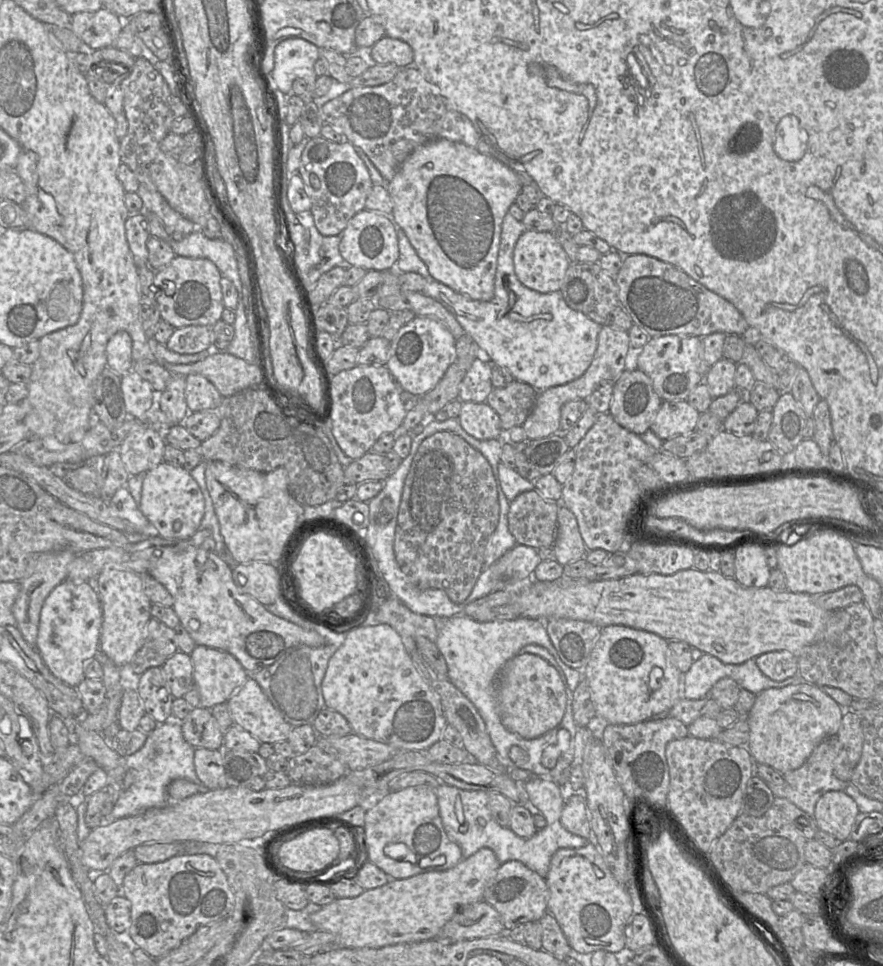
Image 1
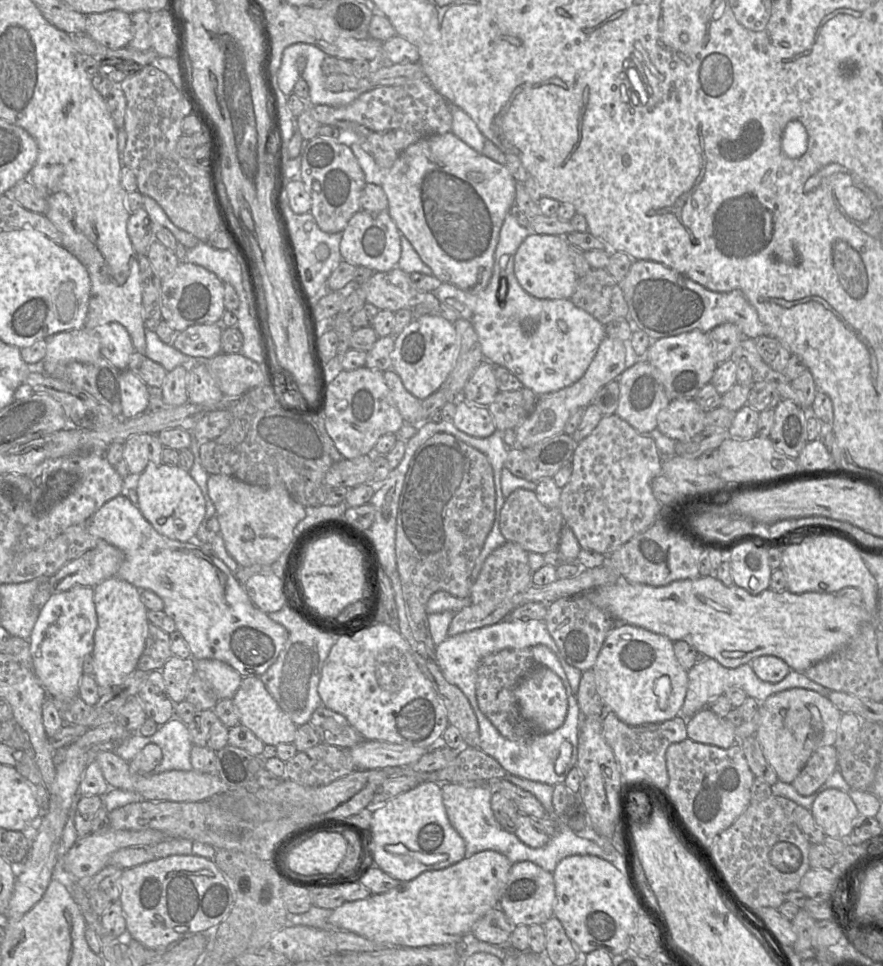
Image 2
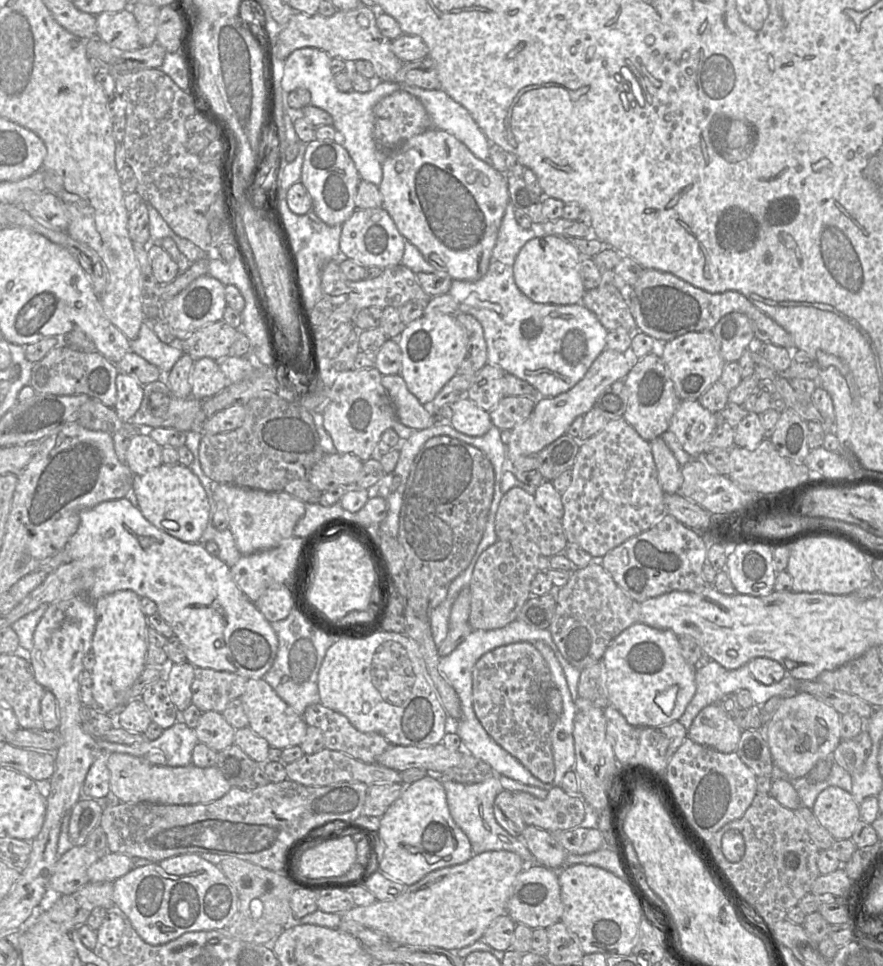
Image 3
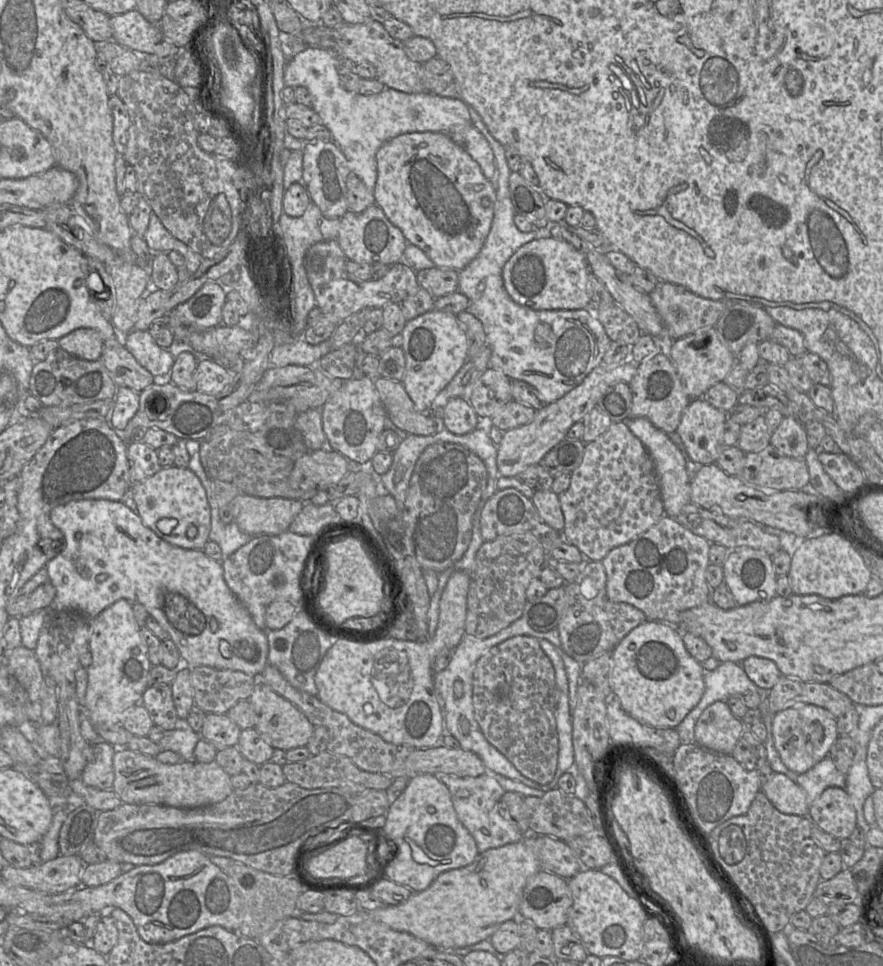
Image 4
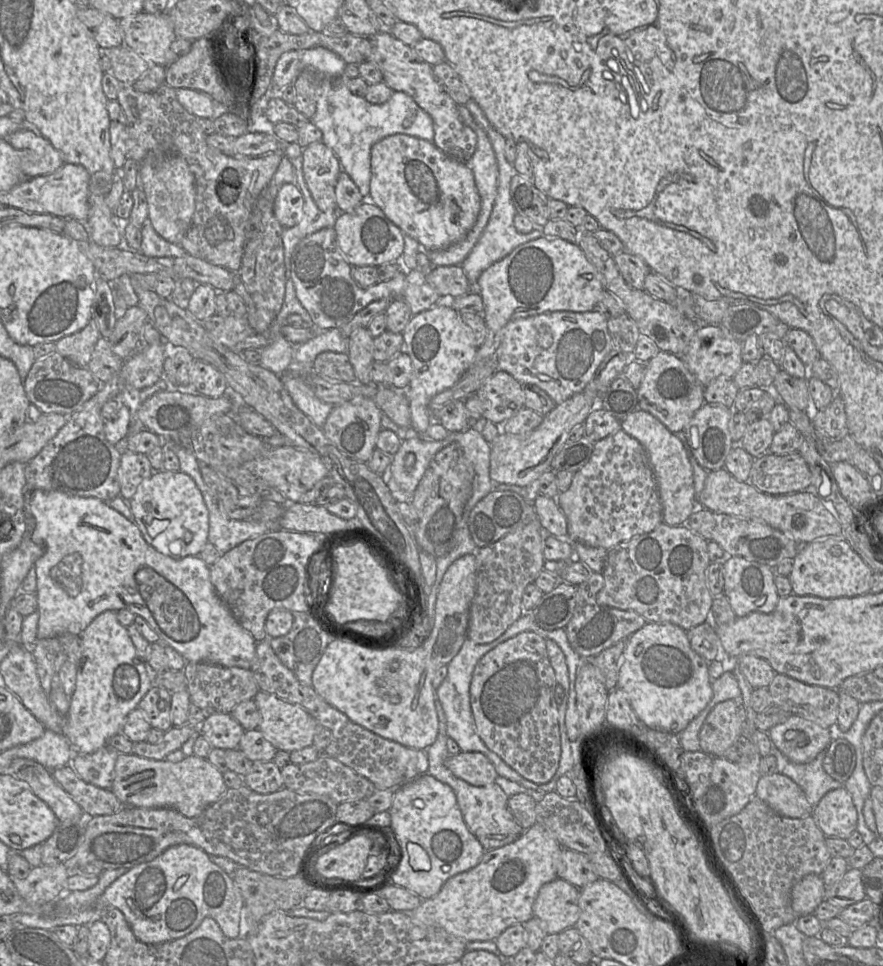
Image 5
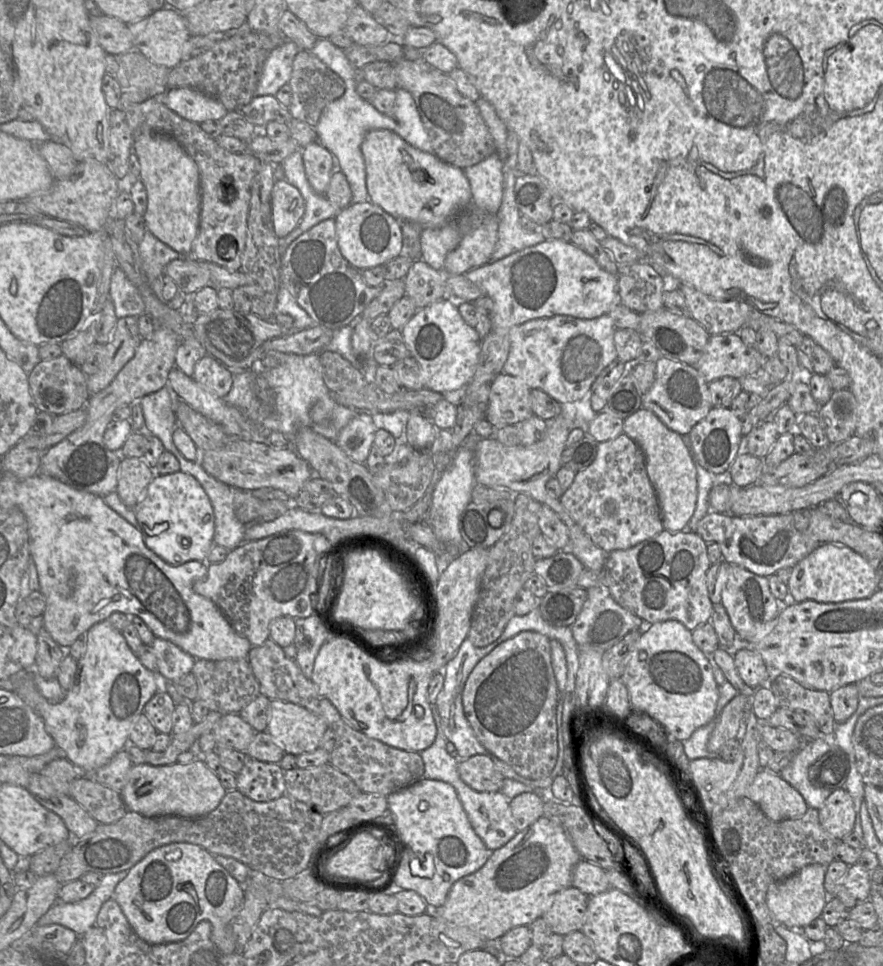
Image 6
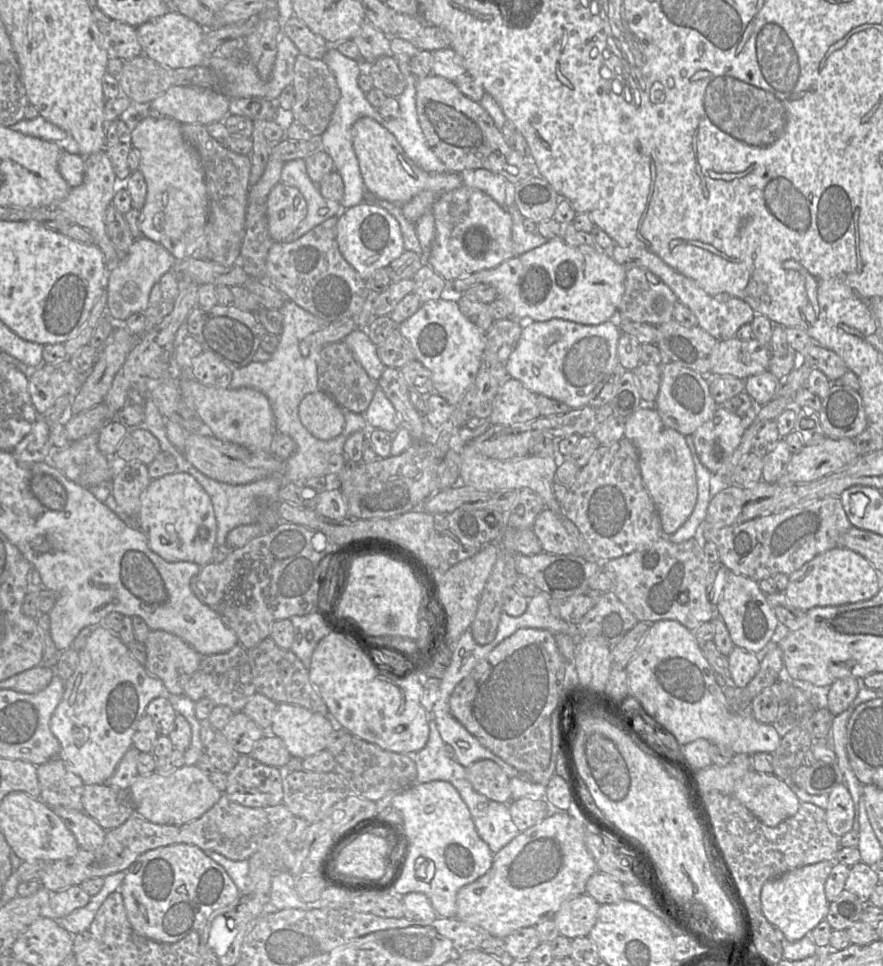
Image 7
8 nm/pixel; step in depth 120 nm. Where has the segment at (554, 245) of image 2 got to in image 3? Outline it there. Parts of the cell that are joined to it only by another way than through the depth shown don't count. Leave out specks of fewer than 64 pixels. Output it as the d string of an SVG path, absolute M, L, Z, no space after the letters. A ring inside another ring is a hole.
M555 235L530 239L519 251L513 276L519 290L535 303L570 305L581 303L586 291L579 273L580 253L570 243Z

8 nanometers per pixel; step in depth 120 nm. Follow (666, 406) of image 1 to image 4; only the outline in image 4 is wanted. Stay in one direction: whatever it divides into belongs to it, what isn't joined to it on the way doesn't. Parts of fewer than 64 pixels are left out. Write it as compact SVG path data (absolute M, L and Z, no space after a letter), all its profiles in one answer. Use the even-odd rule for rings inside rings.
M702 398L692 399L676 429L689 458L698 465L713 464L723 448L722 436L727 412Z

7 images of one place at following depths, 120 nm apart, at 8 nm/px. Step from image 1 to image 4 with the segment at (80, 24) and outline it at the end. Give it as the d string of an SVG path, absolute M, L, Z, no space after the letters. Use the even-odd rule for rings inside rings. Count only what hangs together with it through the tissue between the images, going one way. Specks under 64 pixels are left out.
M137 9L110 17L113 38L119 44L148 56L164 36L159 24L149 22Z

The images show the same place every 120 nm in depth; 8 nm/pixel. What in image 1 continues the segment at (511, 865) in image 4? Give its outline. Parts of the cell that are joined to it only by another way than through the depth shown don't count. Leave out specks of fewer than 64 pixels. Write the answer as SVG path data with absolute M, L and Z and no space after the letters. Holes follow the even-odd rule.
M481 848L448 870L425 872L405 879L390 879L387 884L364 890L357 897L336 898L322 906L318 912L311 914L310 921L318 931L327 931L338 936L340 947L380 948L398 943L435 939L459 907L483 901L486 885L496 875L500 865L491 849Z

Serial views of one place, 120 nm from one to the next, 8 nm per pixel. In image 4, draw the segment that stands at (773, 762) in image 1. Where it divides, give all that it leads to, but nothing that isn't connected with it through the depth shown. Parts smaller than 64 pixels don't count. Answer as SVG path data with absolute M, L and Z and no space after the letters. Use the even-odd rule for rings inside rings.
M811 704L795 705L776 713L772 720L772 735L782 763L797 774L807 772L827 757L839 736L836 718L826 709Z

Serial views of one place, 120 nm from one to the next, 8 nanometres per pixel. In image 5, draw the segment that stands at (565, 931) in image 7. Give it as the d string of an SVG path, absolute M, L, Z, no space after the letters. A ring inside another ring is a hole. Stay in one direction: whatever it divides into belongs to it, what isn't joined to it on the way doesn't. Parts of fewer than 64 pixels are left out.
M556 878L544 884L533 904L533 916L542 920L548 934L559 934L574 927L579 914L580 890Z

